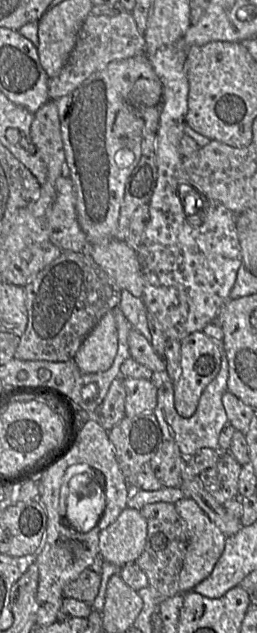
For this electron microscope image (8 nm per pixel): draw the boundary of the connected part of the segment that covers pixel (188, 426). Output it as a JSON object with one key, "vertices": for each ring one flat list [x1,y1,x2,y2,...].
{"vertices":[[224,359,218,375,204,389,195,413,188,418,181,416,174,405,174,389,170,379,157,379,157,406,153,412,161,427,166,441,175,442,185,457,194,455,202,448,219,450,219,435,222,429,229,424,225,408,222,403,223,394,228,391,228,367]]}

